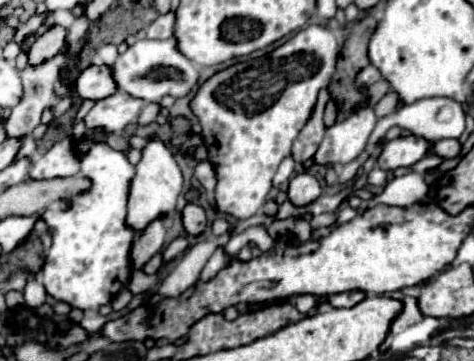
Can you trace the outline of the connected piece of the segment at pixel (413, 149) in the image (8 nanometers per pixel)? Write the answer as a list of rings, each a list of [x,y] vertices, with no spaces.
[[[401,135],[385,143],[383,153],[377,159],[377,165],[385,171],[395,171],[399,167],[409,167],[427,157],[433,149],[433,141],[427,141],[419,135]]]

